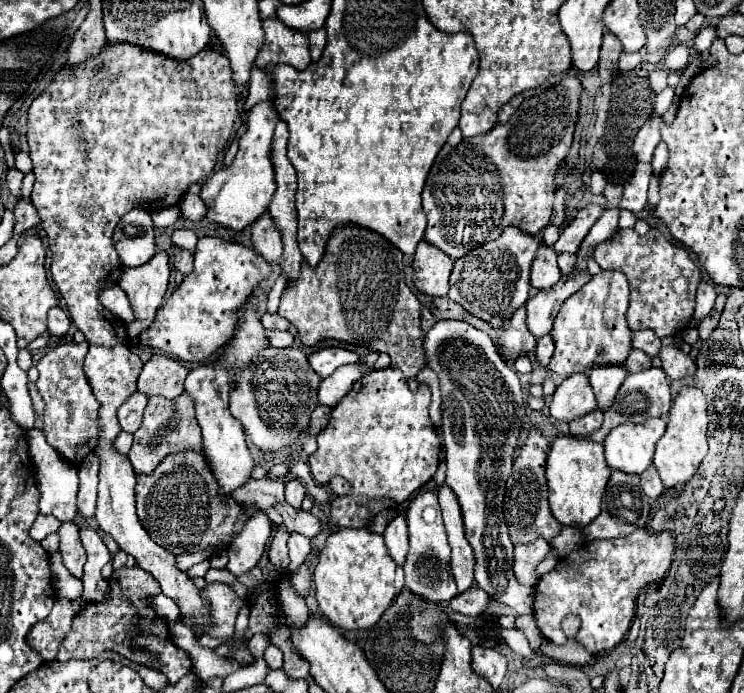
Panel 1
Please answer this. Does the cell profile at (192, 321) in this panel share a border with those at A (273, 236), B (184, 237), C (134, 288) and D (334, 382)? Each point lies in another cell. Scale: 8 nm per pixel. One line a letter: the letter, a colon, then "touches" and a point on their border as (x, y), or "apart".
A: touches (262, 255)
B: touches (196, 246)
C: touches (153, 318)
D: apart

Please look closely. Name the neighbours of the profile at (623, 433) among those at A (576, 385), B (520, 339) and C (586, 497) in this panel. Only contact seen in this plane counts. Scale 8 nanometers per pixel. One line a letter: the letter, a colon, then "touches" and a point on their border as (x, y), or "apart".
A: apart
B: apart
C: touches (604, 457)

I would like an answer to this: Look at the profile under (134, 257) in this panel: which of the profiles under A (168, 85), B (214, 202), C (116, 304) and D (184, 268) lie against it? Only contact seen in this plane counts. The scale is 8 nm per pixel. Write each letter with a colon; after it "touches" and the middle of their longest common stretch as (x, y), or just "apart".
A: touches (116, 225)
B: apart
C: apart
D: apart

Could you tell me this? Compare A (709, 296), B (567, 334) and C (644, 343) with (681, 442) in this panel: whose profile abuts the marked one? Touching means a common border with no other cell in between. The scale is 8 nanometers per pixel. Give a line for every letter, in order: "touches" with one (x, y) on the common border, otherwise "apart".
A: apart
B: apart
C: apart

